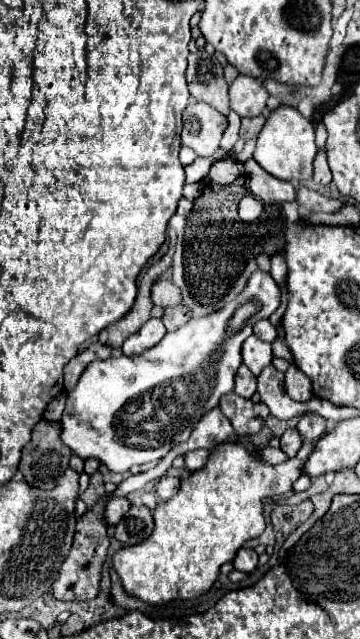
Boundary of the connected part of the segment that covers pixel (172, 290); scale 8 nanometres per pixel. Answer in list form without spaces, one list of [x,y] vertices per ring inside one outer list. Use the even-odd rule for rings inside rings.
[[[162,279],[152,287],[152,301],[158,307],[176,307],[182,303],[182,291],[170,279]]]

